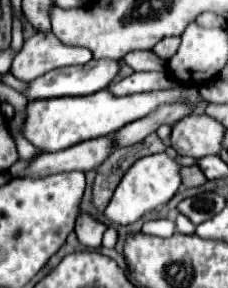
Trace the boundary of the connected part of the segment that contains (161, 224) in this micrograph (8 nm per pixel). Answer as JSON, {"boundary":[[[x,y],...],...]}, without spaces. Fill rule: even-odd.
{"boundary":[[[159,218],[159,220],[151,220],[151,222],[145,222],[141,232],[149,234],[149,236],[161,236],[161,238],[169,238],[173,236],[177,230],[175,230],[175,222],[173,220],[167,220],[167,218]]]}

